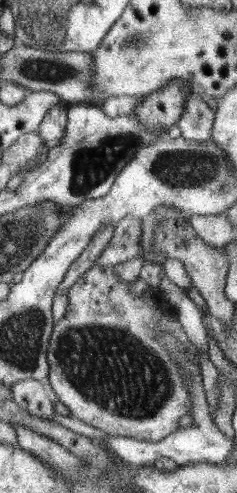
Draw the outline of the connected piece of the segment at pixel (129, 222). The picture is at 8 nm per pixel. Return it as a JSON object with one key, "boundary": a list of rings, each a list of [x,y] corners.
{"boundary":[[[126,215],[114,228],[113,237],[102,253],[94,260],[93,265],[113,267],[117,263],[130,261],[140,252],[144,252],[140,245],[141,219]]]}

